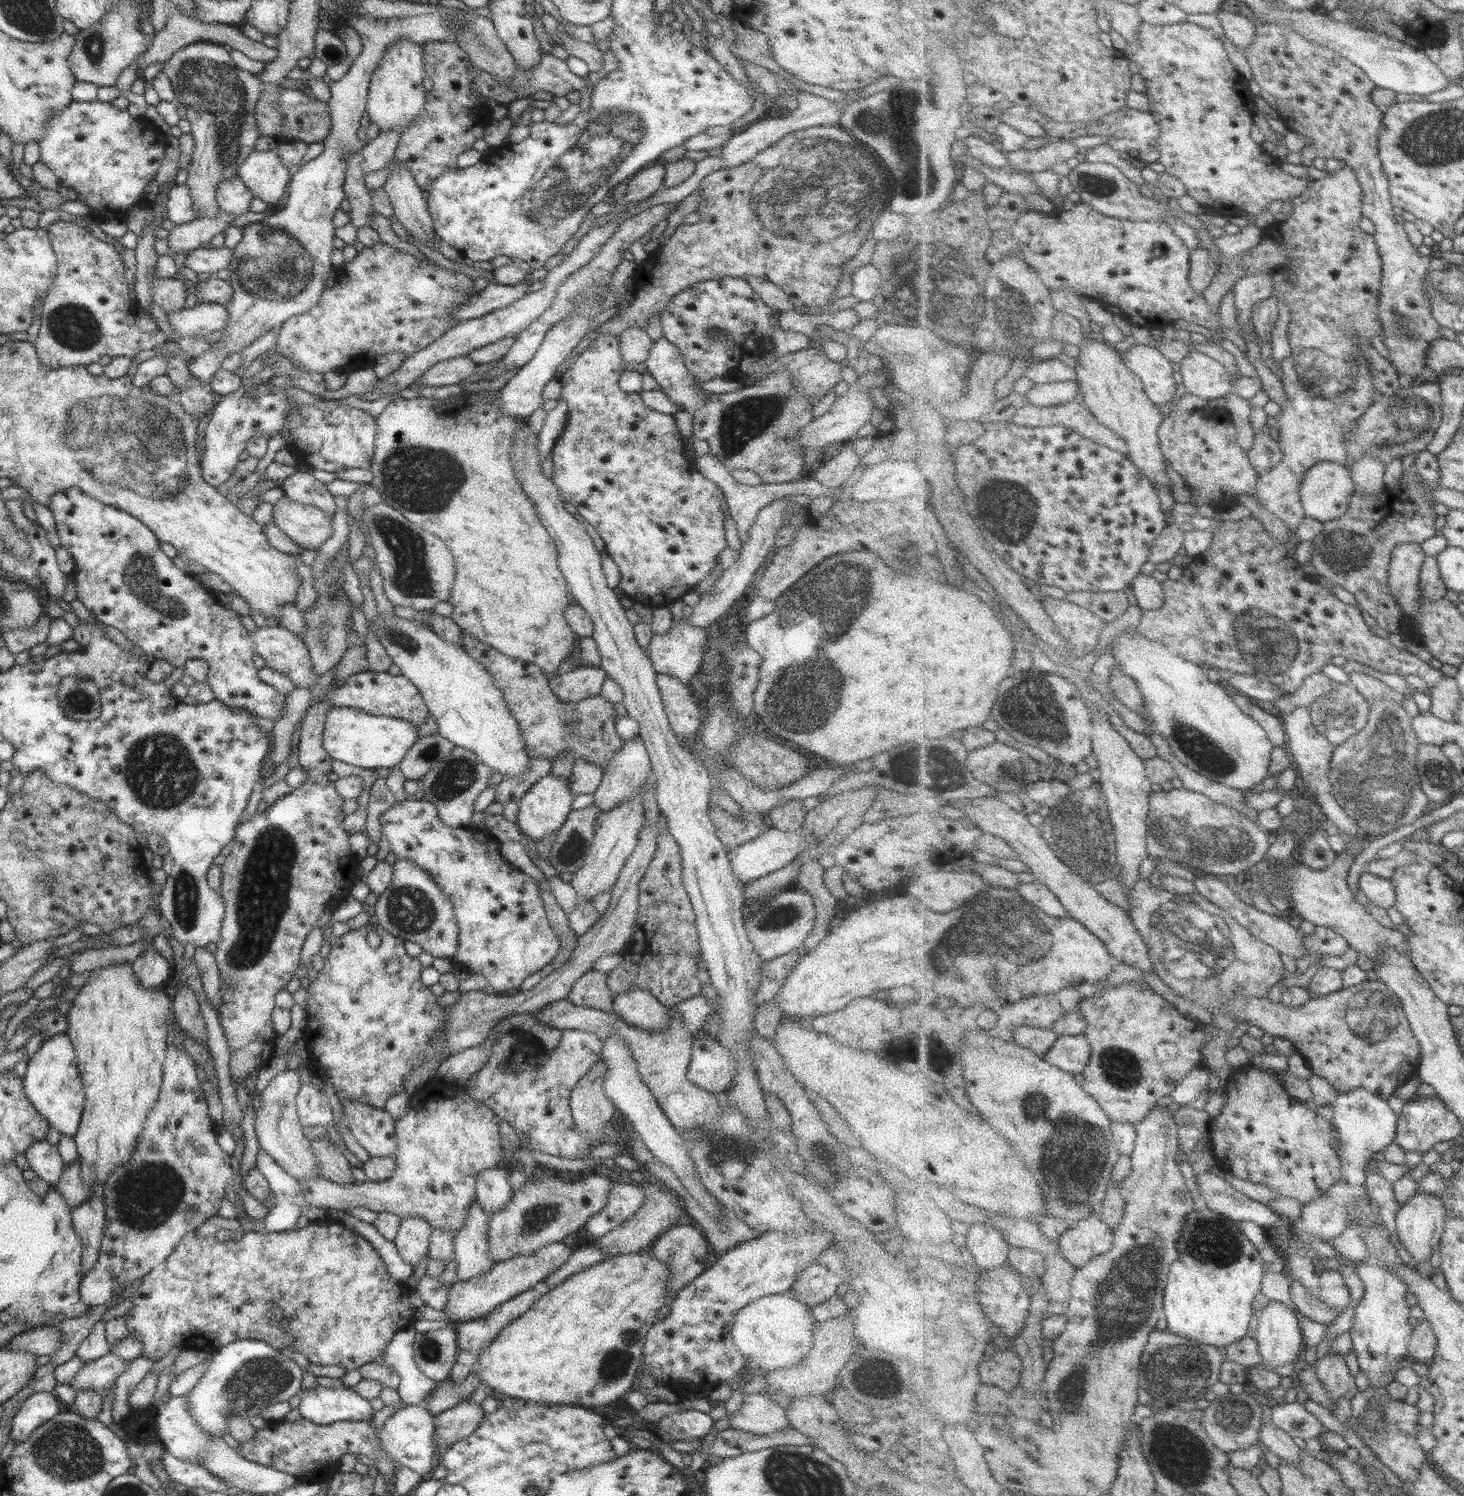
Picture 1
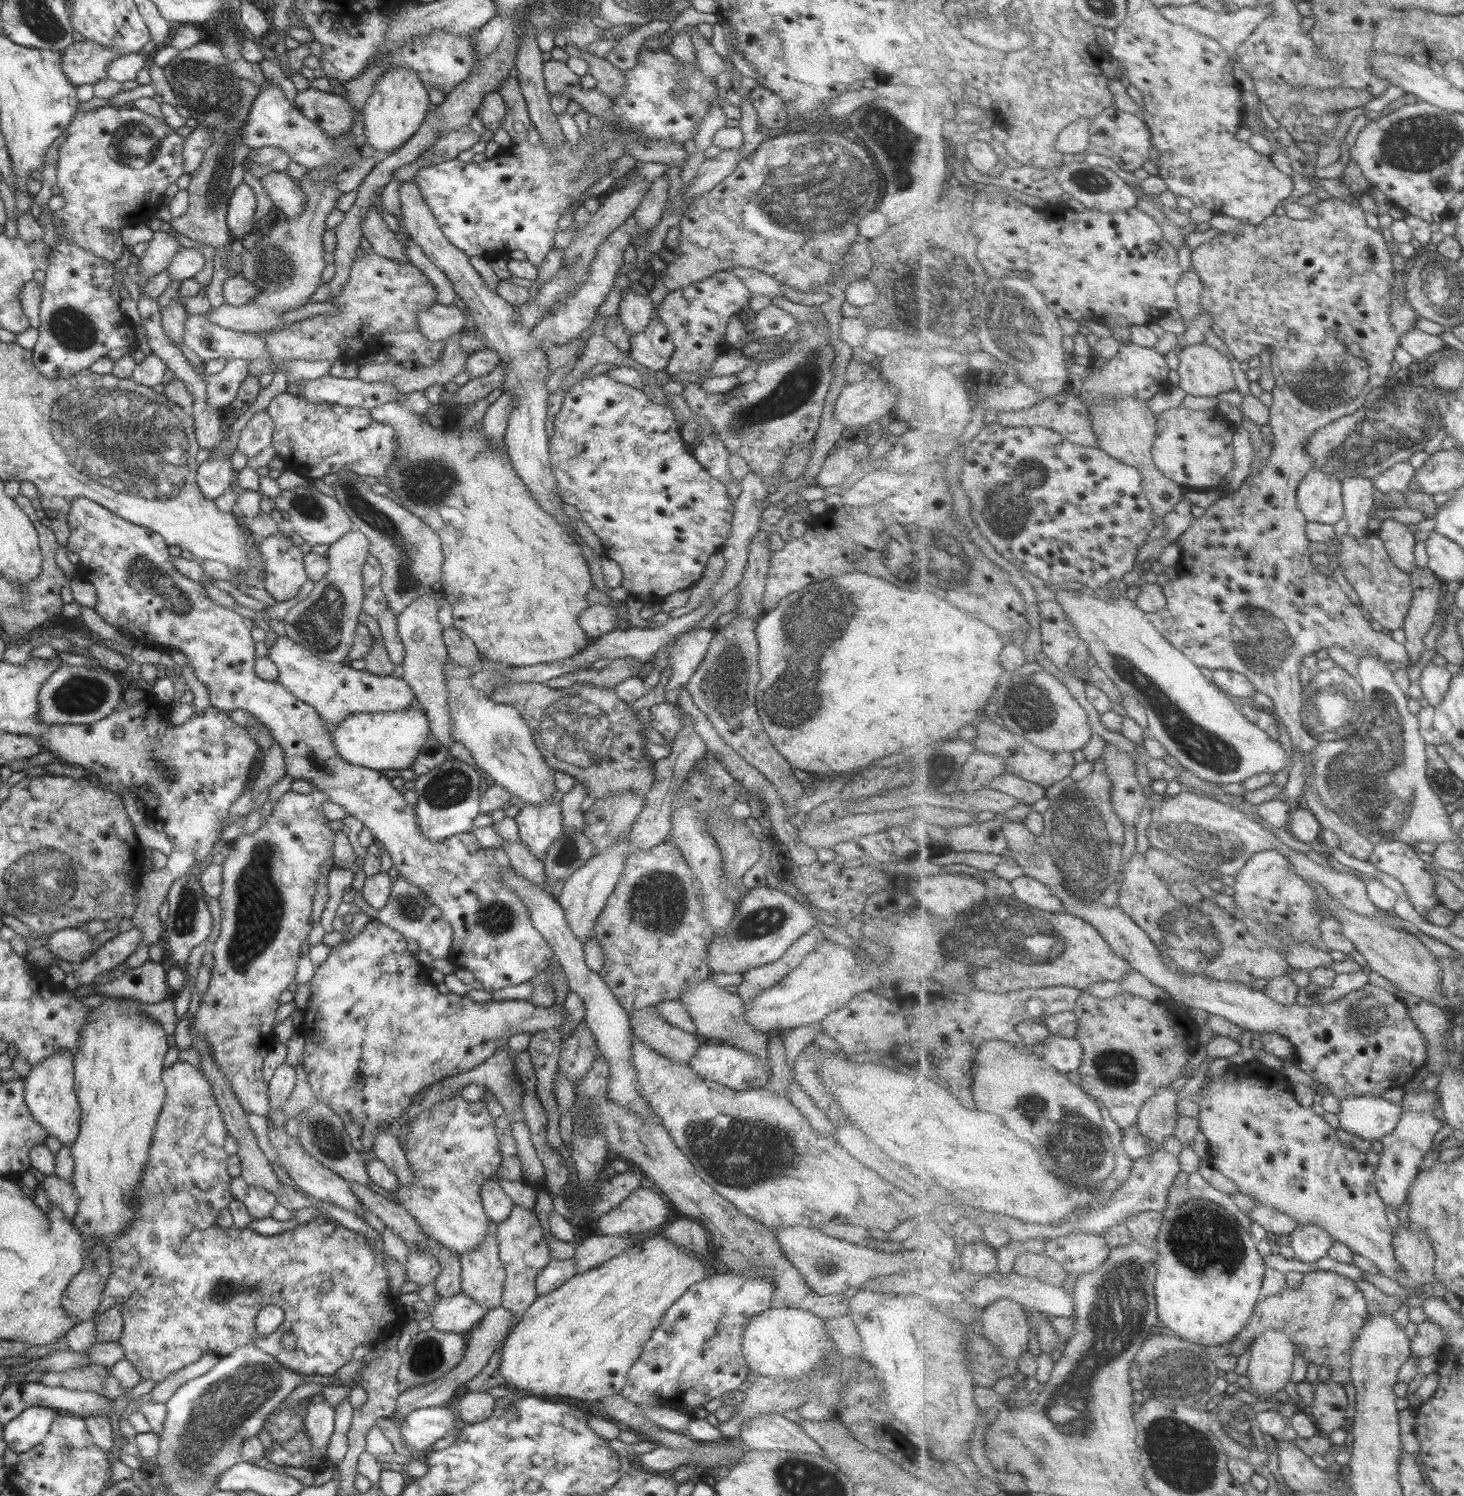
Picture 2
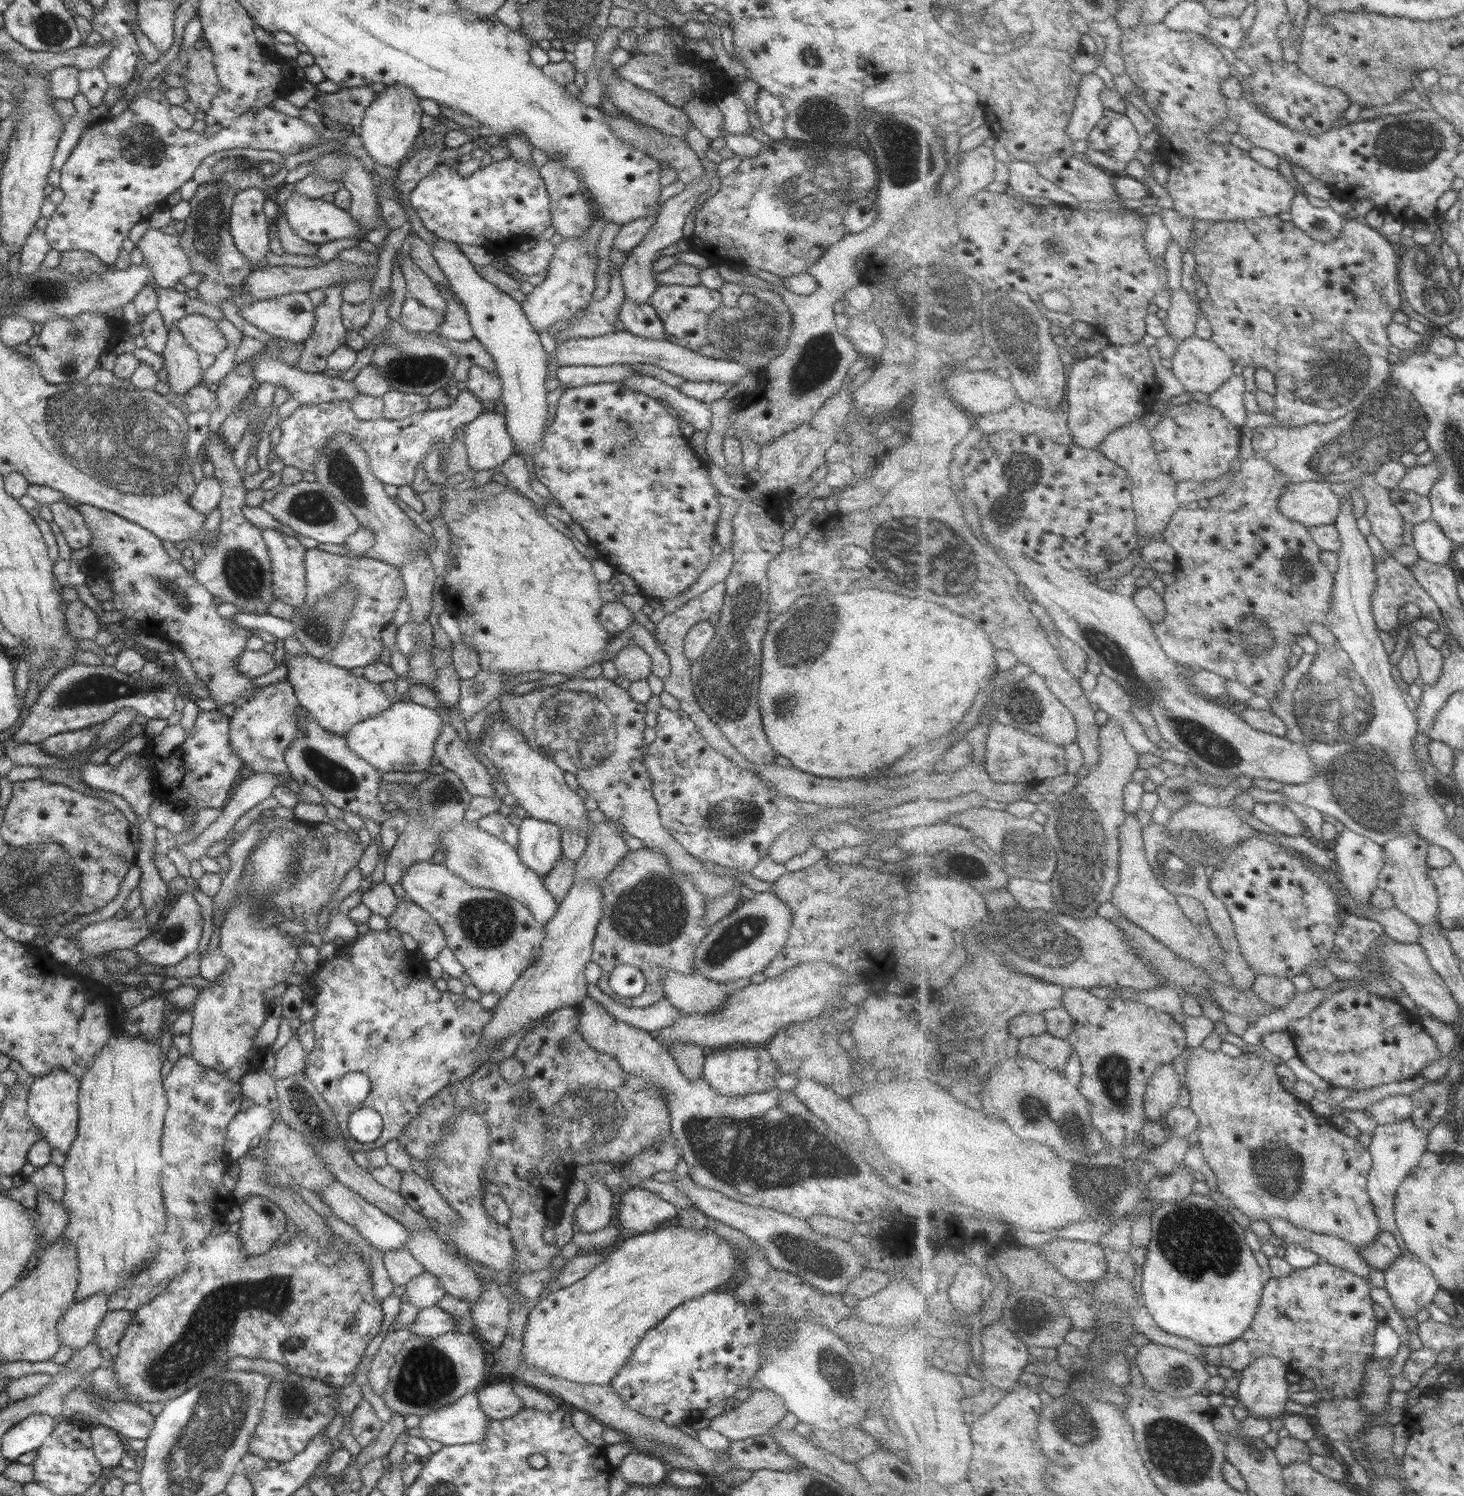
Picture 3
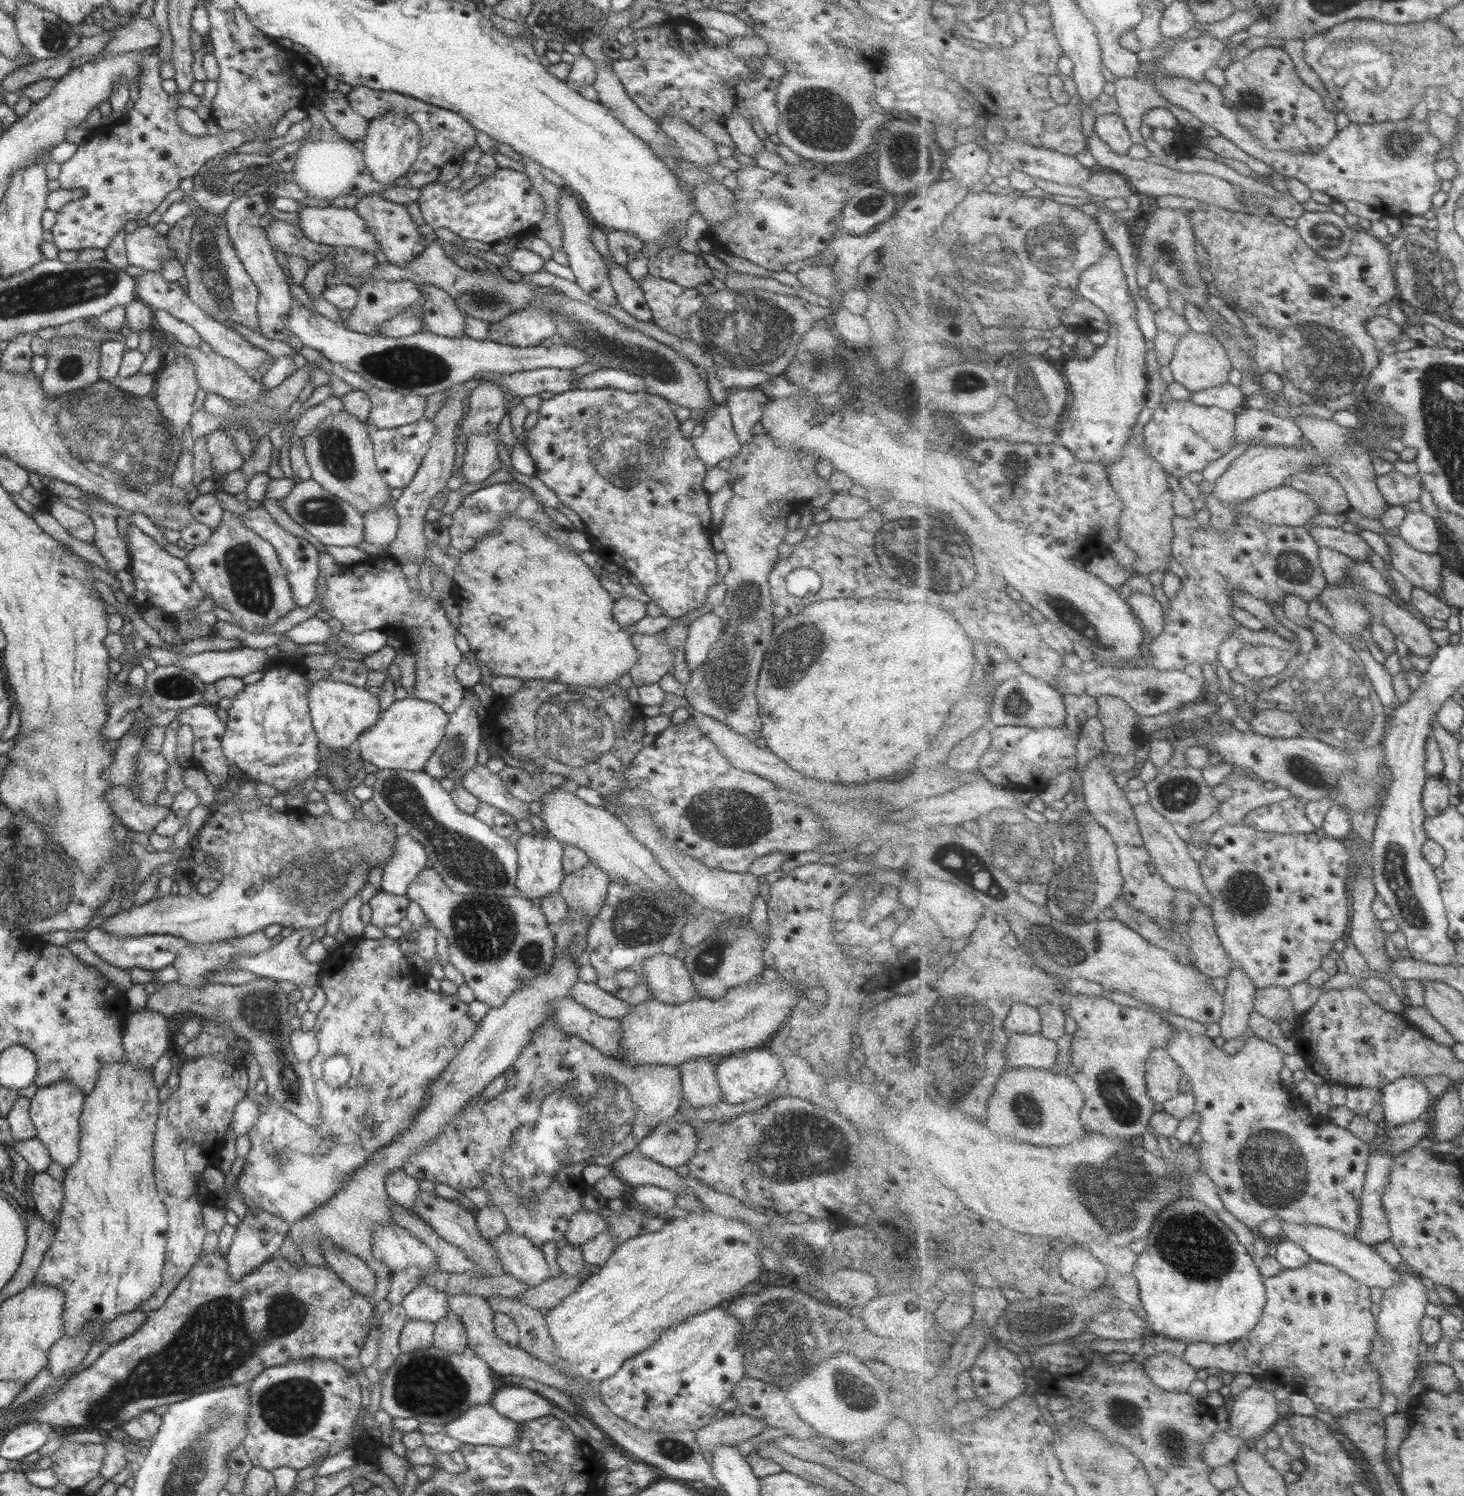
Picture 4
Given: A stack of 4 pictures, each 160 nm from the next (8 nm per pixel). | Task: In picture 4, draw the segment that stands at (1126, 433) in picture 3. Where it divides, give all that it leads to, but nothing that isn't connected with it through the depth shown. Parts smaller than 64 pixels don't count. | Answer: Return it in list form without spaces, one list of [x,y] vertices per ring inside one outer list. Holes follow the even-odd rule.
[[[1133,436],[1130,444],[1126,446],[1124,458],[1120,462],[1116,462],[1114,466],[1110,466],[1108,470],[1116,492],[1124,500],[1124,515],[1120,519],[1122,541],[1137,554],[1138,559],[1134,570],[1148,577],[1152,572],[1166,573],[1170,568],[1170,558],[1173,556],[1174,537],[1176,536],[1175,520],[1177,510],[1174,509],[1174,494],[1170,489],[1169,474],[1152,455],[1148,454],[1148,451],[1146,452],[1146,449],[1142,448],[1141,442],[1144,442],[1144,439],[1140,436]]]

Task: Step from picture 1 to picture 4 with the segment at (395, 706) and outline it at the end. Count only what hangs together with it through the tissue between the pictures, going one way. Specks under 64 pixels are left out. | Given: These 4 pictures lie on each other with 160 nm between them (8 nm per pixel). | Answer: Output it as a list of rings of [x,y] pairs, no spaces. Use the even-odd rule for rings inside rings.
[[[316,667],[311,675],[313,678],[310,678],[312,683],[309,684],[307,701],[320,746],[335,751],[353,750],[358,736],[368,727],[374,726],[381,716],[378,697],[373,696],[366,687],[332,680],[327,674],[319,673]]]

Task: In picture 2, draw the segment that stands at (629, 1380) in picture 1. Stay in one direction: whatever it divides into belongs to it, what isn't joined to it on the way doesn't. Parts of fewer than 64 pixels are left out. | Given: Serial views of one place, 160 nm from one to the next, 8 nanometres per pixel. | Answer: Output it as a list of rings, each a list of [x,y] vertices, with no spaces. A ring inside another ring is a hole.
[[[659,1231],[648,1234],[647,1238],[640,1243],[633,1244],[628,1250],[624,1250],[606,1261],[604,1264],[591,1268],[583,1273],[575,1273],[575,1275],[567,1280],[562,1286],[554,1289],[552,1292],[537,1295],[536,1300],[524,1311],[520,1320],[515,1324],[514,1328],[509,1332],[507,1339],[503,1342],[502,1354],[498,1363],[499,1373],[504,1377],[506,1387],[512,1390],[531,1395],[532,1397],[540,1397],[540,1399],[550,1398],[550,1396],[563,1396],[566,1398],[576,1398],[578,1400],[597,1402],[606,1397],[620,1395],[624,1387],[626,1387],[627,1376],[631,1366],[643,1354],[643,1348],[646,1341],[651,1338],[653,1330],[658,1328],[662,1322],[663,1315],[670,1308],[670,1305],[682,1296],[683,1292],[689,1288],[691,1284],[704,1280],[710,1280],[706,1274],[709,1263],[705,1258],[695,1256],[693,1252],[685,1252],[678,1248],[673,1242],[670,1242],[665,1235]]]

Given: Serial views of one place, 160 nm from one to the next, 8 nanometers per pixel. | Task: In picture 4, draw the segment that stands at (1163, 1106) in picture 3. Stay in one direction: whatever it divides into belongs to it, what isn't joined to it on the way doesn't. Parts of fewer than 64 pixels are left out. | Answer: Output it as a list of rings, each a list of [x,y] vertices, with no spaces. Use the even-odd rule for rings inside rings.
[[[1154,1049],[1147,1069],[1148,1087],[1154,1102],[1163,1104],[1181,1093],[1186,1074],[1168,1049]]]

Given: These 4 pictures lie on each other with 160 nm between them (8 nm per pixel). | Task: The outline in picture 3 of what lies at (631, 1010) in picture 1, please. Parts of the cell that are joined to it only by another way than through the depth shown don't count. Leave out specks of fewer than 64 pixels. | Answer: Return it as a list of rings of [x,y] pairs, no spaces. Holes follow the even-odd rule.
[[[674,1041],[667,1052],[676,1060],[679,1069],[684,1076],[689,1079],[702,1078],[702,1068],[704,1068],[704,1058],[707,1051],[695,1042],[689,1043],[682,1041]]]

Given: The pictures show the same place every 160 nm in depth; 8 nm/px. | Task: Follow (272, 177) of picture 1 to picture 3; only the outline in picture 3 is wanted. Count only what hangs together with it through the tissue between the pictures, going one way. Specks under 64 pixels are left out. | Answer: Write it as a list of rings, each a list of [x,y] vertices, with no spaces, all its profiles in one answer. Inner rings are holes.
[[[295,190],[284,202],[286,218],[292,230],[299,238],[320,246],[338,239],[352,239],[360,236],[360,227],[355,223],[348,211],[340,209],[334,203],[323,199],[311,199],[306,195],[300,195]]]

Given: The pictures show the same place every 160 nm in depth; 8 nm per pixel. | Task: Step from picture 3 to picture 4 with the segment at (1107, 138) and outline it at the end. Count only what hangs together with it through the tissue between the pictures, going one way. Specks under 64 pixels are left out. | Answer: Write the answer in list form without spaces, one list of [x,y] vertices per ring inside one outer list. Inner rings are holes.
[[[1119,113],[1100,115],[1094,128],[1097,134],[1108,141],[1118,154],[1129,154],[1135,142],[1125,118]]]

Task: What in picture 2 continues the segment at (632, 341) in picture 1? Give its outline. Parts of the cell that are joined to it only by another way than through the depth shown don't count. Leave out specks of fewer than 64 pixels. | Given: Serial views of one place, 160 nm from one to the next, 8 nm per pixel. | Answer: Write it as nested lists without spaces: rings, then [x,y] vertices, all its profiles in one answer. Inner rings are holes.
[[[635,285],[631,290],[622,292],[622,300],[619,302],[619,317],[626,332],[640,334],[646,330],[652,318],[652,301],[648,291],[640,285]]]

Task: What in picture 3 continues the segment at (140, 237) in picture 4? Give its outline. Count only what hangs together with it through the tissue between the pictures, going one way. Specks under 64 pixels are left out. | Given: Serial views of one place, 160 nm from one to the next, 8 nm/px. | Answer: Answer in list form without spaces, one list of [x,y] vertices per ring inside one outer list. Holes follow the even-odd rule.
[[[150,227],[138,245],[144,263],[152,270],[154,280],[162,288],[172,288],[180,278],[191,274],[191,262],[179,243],[179,236],[170,236]]]

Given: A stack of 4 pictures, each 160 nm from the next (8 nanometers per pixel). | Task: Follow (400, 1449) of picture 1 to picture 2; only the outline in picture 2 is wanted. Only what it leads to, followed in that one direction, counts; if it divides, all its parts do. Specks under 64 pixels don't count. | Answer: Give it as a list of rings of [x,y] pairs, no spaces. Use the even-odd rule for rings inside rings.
[[[448,1405],[425,1407],[410,1412],[403,1421],[397,1423],[398,1428],[400,1428],[400,1435],[402,1435],[402,1441],[410,1449],[410,1453],[414,1453],[412,1458],[424,1457],[431,1451],[434,1442],[448,1436],[453,1436],[457,1429],[455,1426],[457,1417],[460,1419],[460,1412],[457,1410],[457,1414],[454,1415]]]

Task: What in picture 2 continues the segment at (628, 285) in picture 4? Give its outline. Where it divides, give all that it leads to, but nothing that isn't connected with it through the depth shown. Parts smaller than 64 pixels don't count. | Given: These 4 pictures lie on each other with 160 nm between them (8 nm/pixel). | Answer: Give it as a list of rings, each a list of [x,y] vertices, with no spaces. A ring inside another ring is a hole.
[[[650,321],[644,332],[630,337],[632,359],[651,371],[665,371],[675,352],[673,339],[660,321]]]

